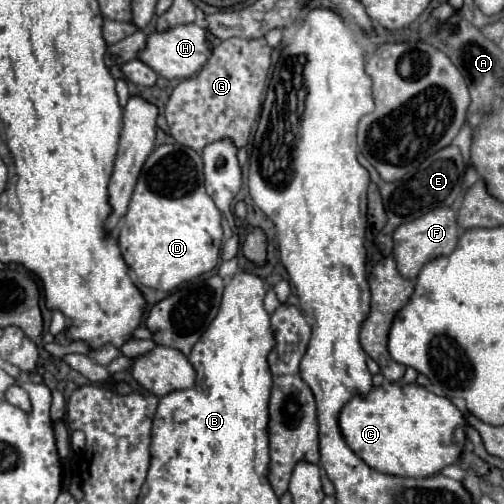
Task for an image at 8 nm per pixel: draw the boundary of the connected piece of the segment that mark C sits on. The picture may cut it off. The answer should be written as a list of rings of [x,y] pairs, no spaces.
[[[383,383],[383,387],[371,389],[365,395],[353,397],[339,417],[341,433],[347,445],[373,469],[399,477],[431,477],[455,463],[465,445],[467,421],[463,413],[447,399],[439,397],[417,383]]]

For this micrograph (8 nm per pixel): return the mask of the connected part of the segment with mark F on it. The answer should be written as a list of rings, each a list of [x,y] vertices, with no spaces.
[[[439,207],[439,209],[433,209],[425,215],[421,215],[419,219],[411,221],[411,223],[403,223],[395,229],[393,233],[393,239],[395,239],[395,249],[393,249],[393,255],[395,255],[395,261],[397,261],[397,269],[399,273],[409,279],[409,281],[415,281],[421,267],[441,255],[449,255],[455,245],[457,245],[457,219],[455,219],[455,213],[449,209],[449,207]]]

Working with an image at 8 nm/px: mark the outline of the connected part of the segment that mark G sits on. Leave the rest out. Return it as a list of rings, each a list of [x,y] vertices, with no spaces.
[[[231,37],[221,41],[207,65],[195,75],[181,81],[167,103],[165,117],[169,131],[179,145],[201,153],[209,141],[221,137],[233,139],[237,147],[245,147],[249,131],[261,111],[261,93],[271,65],[271,49],[265,39]]]

